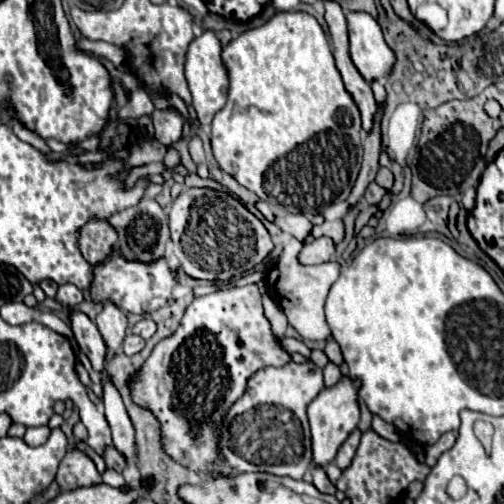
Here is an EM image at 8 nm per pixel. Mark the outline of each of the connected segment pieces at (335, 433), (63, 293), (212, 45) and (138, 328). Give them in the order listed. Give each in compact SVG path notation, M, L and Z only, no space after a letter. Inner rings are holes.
M342 378L336 388L324 388L308 406L310 434L312 434L312 462L316 466L326 468L334 458L342 442L350 436L360 420L360 410L356 402L356 382L350 378Z
M62 284L58 286L58 294L56 294L56 302L60 302L62 306L68 308L76 308L78 304L82 304L82 292L74 286L74 284Z
M204 32L202 36L192 40L192 44L188 48L188 56L186 56L186 80L188 80L188 88L192 94L192 106L198 114L198 120L204 130L208 130L214 114L220 108L224 108L224 104L226 104L228 78L224 72L224 64L220 64L220 52L222 52L222 46L220 46L216 34Z
M144 318L144 320L140 320L138 324L134 324L134 328L132 328L132 332L134 334L138 334L138 336L142 336L144 340L150 340L154 334L156 334L156 322L154 320L150 320L150 318Z

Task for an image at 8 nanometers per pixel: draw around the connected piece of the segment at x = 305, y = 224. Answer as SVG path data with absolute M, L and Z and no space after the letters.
M288 214L288 216L276 216L276 226L282 230L282 232L288 232L292 234L296 240L304 242L306 236L310 234L312 230L312 222L302 216L302 214Z

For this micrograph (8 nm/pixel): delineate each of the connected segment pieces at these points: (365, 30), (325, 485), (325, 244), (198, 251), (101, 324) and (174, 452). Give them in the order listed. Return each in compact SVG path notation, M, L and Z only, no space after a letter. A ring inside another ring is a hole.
M366 12L348 14L350 58L366 82L390 76L396 64L394 52L382 38L378 22Z
M312 466L312 476L314 476L314 482L312 482L312 484L314 484L322 494L336 494L334 484L328 480L328 476L326 476L326 472L324 472L322 468Z
M316 238L316 240L302 246L302 250L298 254L298 260L300 260L300 264L310 266L310 264L324 264L332 256L334 256L332 240L330 238Z
M186 188L170 210L172 252L190 278L230 282L262 264L274 250L264 224L246 206L226 192L210 188Z
M104 300L102 306L104 306L104 308L102 308L102 312L96 316L94 322L96 322L96 326L98 326L98 330L100 330L106 346L108 346L108 356L106 356L106 360L110 360L110 358L120 350L120 344L122 344L122 340L124 340L124 336L126 336L126 330L128 330L128 326L130 326L130 322L128 322L126 312L120 310L114 302Z
M248 284L194 298L186 308L176 332L156 344L150 358L144 362L140 376L130 380L130 388L134 402L150 408L160 420L166 452L186 468L198 474L206 474L212 470L212 462L218 458L216 440L220 420L224 418L224 412L228 412L228 408L244 394L248 376L264 366L284 366L286 362L290 362L290 354L280 346L270 330L268 320L264 318L260 292L256 284Z

